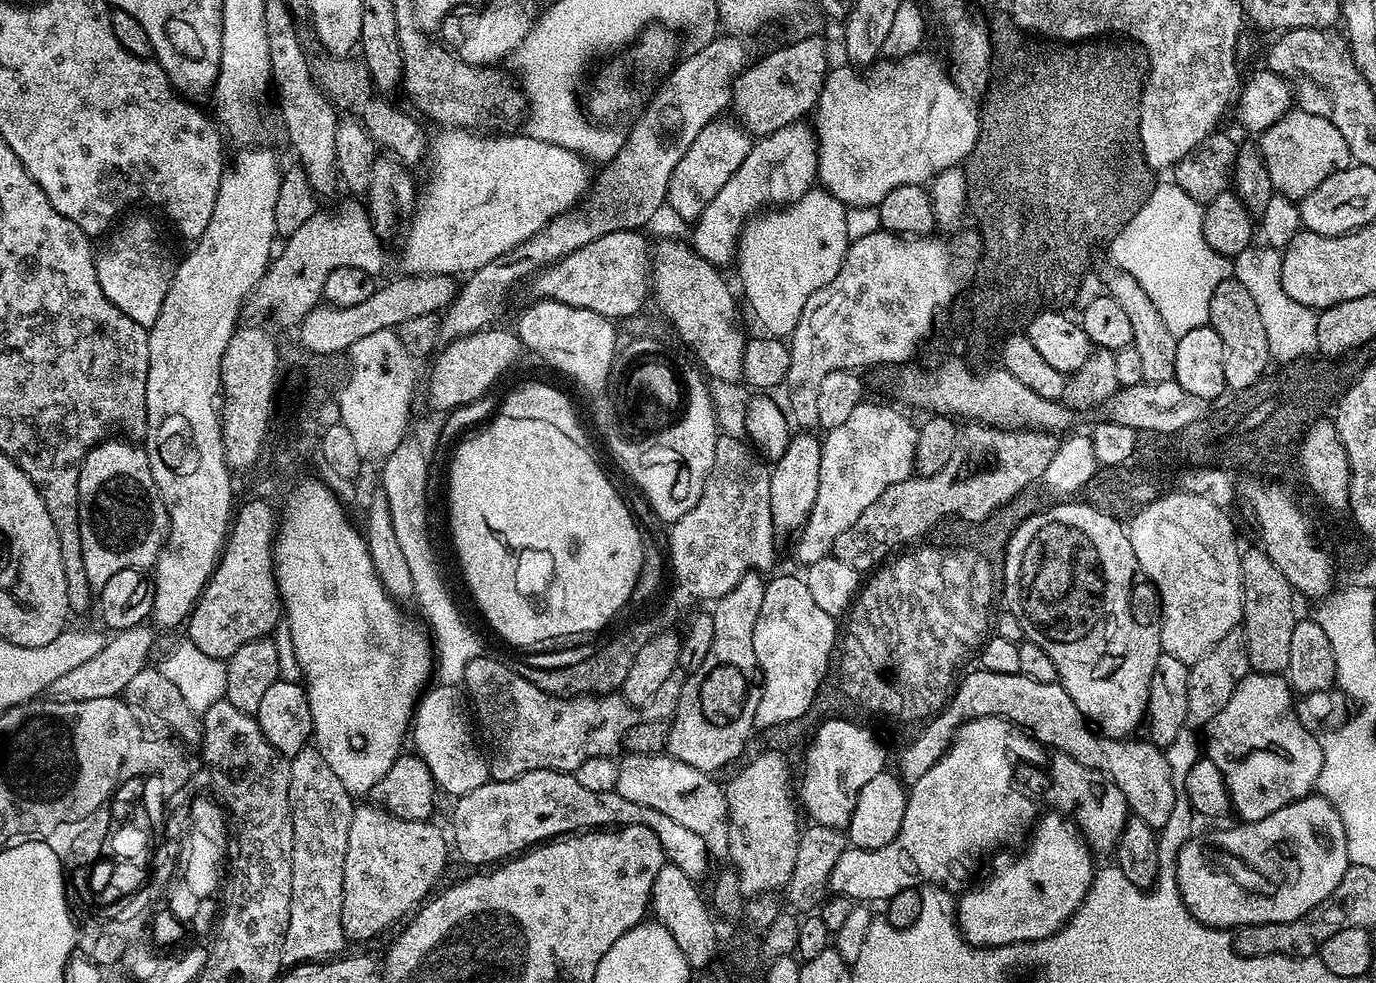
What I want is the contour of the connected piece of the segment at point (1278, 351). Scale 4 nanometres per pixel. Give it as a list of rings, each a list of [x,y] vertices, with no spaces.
[[[1253,246],[1235,256],[1234,264],[1234,279],[1250,290],[1250,298],[1254,298],[1258,306],[1258,315],[1262,317],[1262,326],[1266,329],[1269,357],[1273,361],[1281,360],[1284,366],[1311,357],[1318,349],[1318,315],[1313,309],[1302,306],[1302,302],[1294,302],[1294,298],[1282,290],[1281,249]]]

